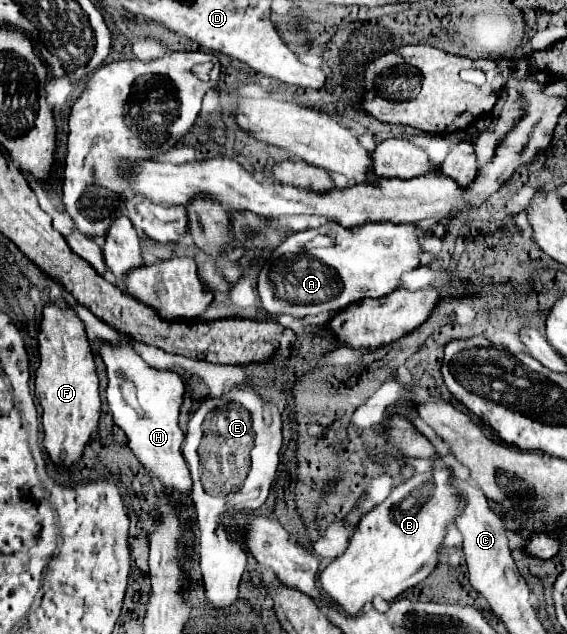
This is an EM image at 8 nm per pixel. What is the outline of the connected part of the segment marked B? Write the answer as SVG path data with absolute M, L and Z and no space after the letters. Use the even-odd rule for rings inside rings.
M432 467L428 473L414 475L406 483L394 487L380 505L368 511L350 537L346 551L320 571L318 579L324 595L342 607L344 613L356 615L370 605L374 597L392 601L402 591L424 581L438 563L436 555L446 525L464 505L460 493L450 489L450 477L450 467Z

